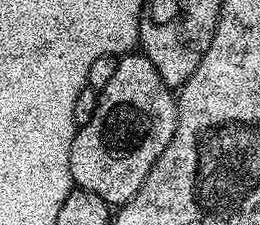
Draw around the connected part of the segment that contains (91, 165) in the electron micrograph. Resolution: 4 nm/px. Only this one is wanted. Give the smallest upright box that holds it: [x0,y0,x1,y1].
[70,53,176,205]

